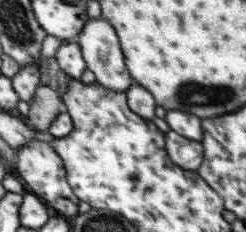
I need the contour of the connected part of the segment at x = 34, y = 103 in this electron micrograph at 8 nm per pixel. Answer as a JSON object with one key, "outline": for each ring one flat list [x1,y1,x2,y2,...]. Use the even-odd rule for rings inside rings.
{"outline":[[40,85,31,100,29,113,24,120,35,131,47,131,49,125,57,118,62,102,58,91,48,85]]}

